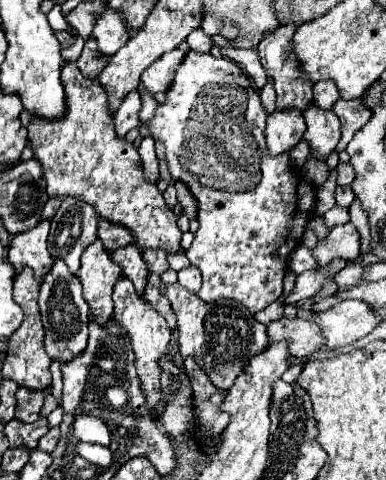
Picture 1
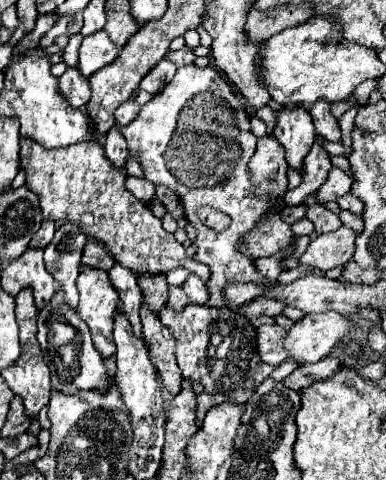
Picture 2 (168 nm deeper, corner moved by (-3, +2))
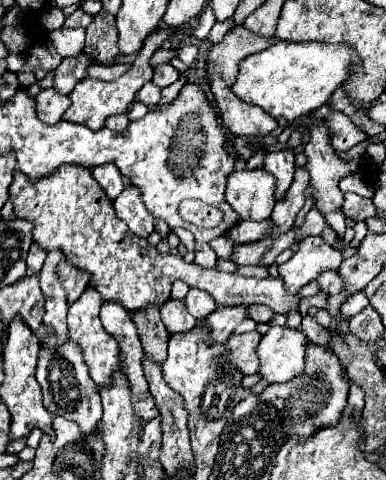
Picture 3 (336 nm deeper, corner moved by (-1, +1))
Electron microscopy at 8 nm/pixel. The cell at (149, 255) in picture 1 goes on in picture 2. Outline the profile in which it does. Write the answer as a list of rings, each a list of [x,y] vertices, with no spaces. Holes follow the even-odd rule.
[[[141,272],[139,274],[139,284],[141,290],[145,292],[143,302],[153,306],[153,312],[159,312],[161,306],[167,302],[167,276],[165,274],[151,274],[151,272]]]

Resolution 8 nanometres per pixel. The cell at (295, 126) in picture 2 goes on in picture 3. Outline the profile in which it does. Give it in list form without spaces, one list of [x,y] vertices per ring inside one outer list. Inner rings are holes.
[[[285,149],[285,151],[275,151],[275,153],[267,153],[261,169],[265,169],[267,173],[271,173],[277,181],[275,181],[275,199],[285,199],[287,189],[293,181],[293,173],[295,173],[295,153],[293,149]]]

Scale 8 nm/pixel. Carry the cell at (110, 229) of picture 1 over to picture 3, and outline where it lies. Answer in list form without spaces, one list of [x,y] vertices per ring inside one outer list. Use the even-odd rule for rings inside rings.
[[[63,263],[57,265],[57,277],[63,281],[63,287],[67,293],[67,303],[69,305],[75,303],[87,287],[87,277],[83,277],[83,273],[75,273],[75,269],[71,269],[69,265],[63,265]]]

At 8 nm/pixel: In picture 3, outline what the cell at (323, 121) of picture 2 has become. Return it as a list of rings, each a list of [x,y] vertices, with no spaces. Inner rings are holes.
[[[315,121],[311,127],[311,141],[305,145],[303,149],[305,157],[307,157],[307,165],[305,169],[309,171],[309,185],[313,189],[313,199],[315,199],[315,209],[325,217],[325,223],[329,227],[333,227],[339,238],[343,238],[346,231],[345,215],[341,211],[343,207],[343,193],[339,189],[339,181],[345,175],[353,175],[357,171],[361,171],[363,161],[347,161],[341,159],[333,149],[331,143],[327,141],[327,133],[323,133],[323,121]]]

